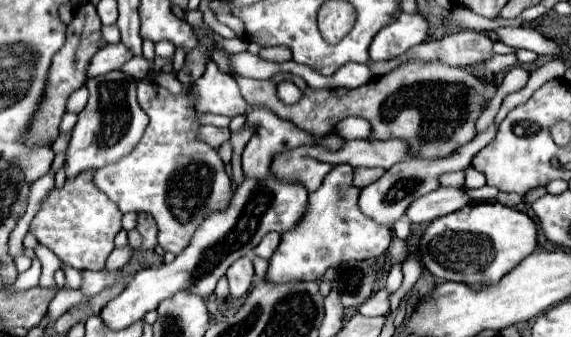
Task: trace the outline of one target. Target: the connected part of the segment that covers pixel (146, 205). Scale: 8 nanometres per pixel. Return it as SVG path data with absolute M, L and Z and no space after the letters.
M214 60L206 62L206 70L196 84L186 86L186 90L178 96L170 94L166 88L158 84L150 84L146 80L138 80L138 104L140 108L150 116L150 124L140 140L140 144L132 150L132 154L124 156L124 160L118 160L116 164L110 164L108 168L100 168L100 172L94 172L94 186L100 188L116 206L122 214L126 212L150 212L158 224L158 242L166 252L180 254L192 240L196 228L200 222L216 210L226 210L232 198L232 182L224 170L222 160L218 158L218 152L214 148L208 148L208 144L196 140L198 132L198 122L196 114L198 112L214 112L214 114L224 114L224 116L236 116L242 114L248 104L244 104L244 98L240 96L236 80L220 72L218 64Z

